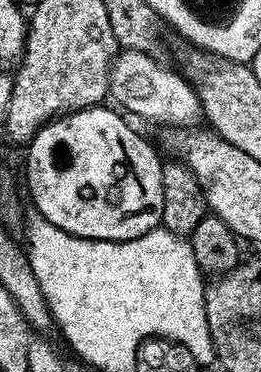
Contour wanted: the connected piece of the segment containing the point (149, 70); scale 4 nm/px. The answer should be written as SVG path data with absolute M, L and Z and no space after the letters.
M121 49L113 57L108 88L111 97L116 97L115 105L125 106L129 115L137 114L148 122L164 122L160 124L165 127L199 127L204 118L204 110L200 107L200 97L196 95L191 81L185 78L183 73L174 74L166 67L159 66L156 60L146 52L125 49Z

